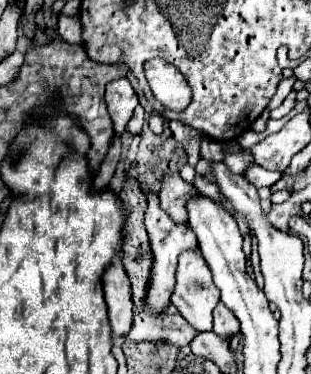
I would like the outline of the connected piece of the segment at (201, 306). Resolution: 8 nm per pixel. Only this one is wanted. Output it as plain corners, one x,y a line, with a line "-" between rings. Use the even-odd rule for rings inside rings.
184,251
178,261
178,273
176,273
176,287
172,293
172,305
178,307
182,317
194,327
194,329
212,329
212,311
216,303
220,301
220,291
212,283
212,273
208,271
208,263
204,263
204,257
200,253

